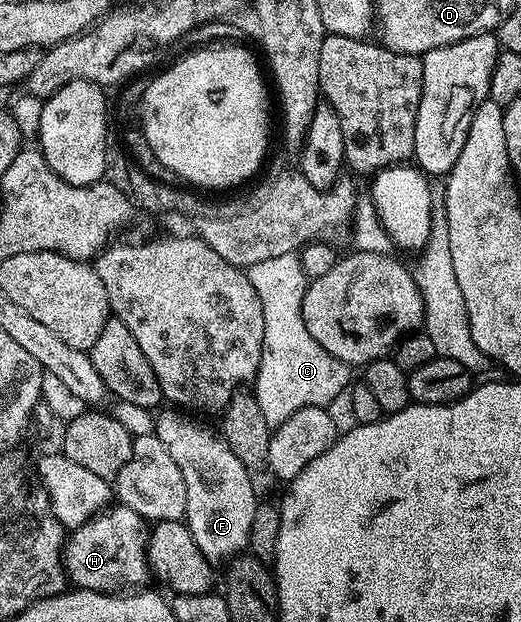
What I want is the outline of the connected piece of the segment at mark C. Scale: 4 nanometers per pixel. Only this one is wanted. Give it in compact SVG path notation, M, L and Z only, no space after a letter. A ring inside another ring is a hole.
M296 254L259 261L259 265L248 267L247 274L263 309L263 353L259 357L255 394L267 425L274 429L296 410L305 406L328 408L341 394L342 398L351 383L351 367L328 355L323 345L307 333L301 312L307 278Z

